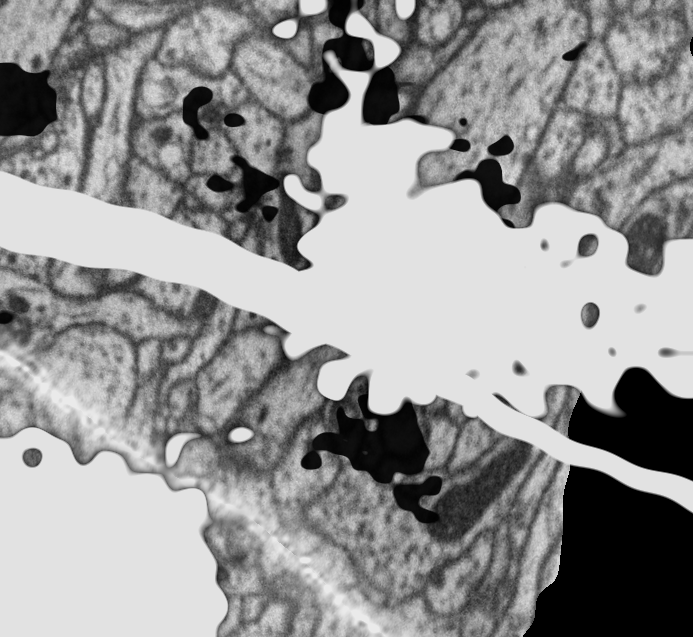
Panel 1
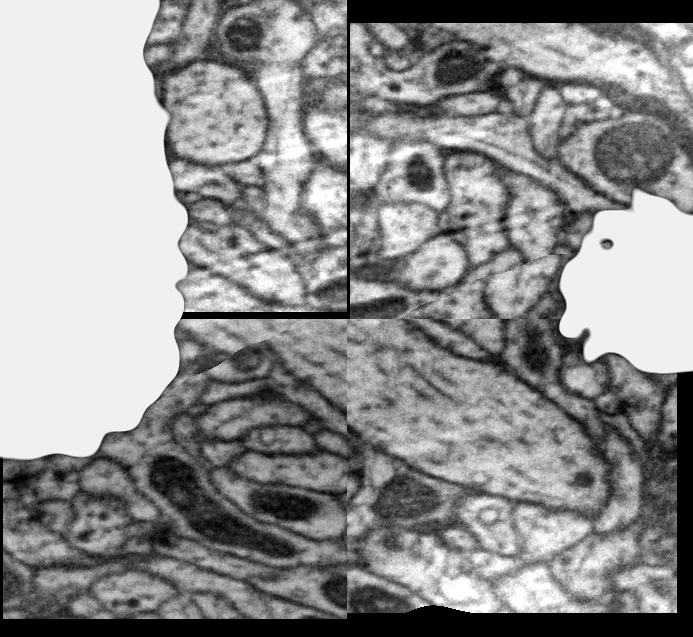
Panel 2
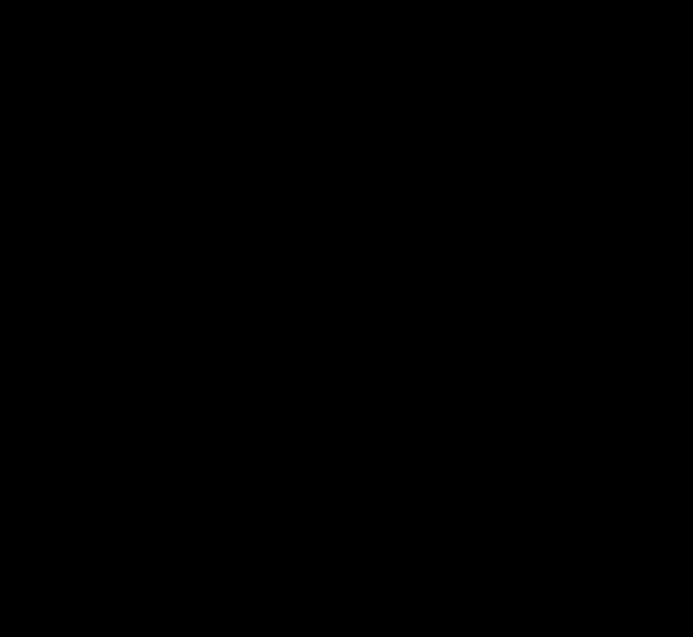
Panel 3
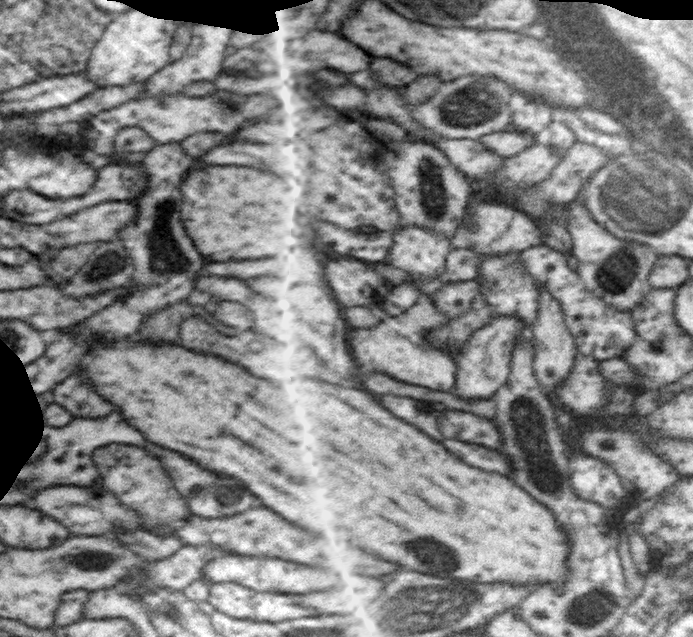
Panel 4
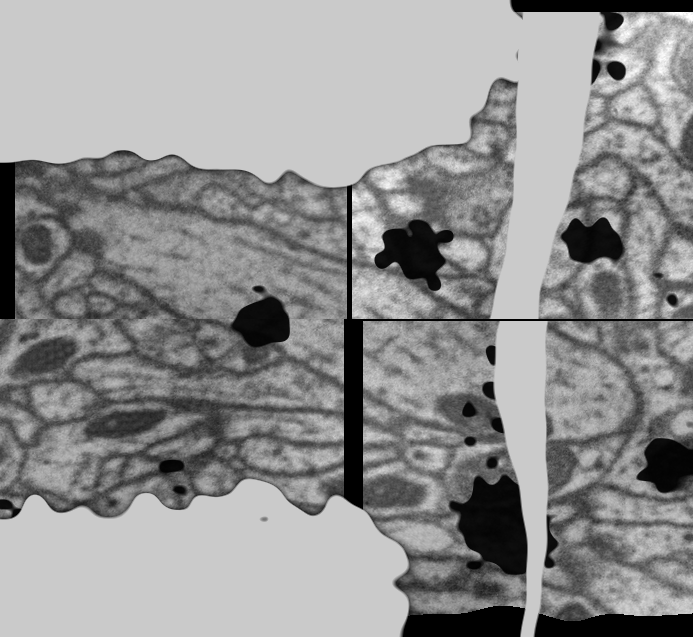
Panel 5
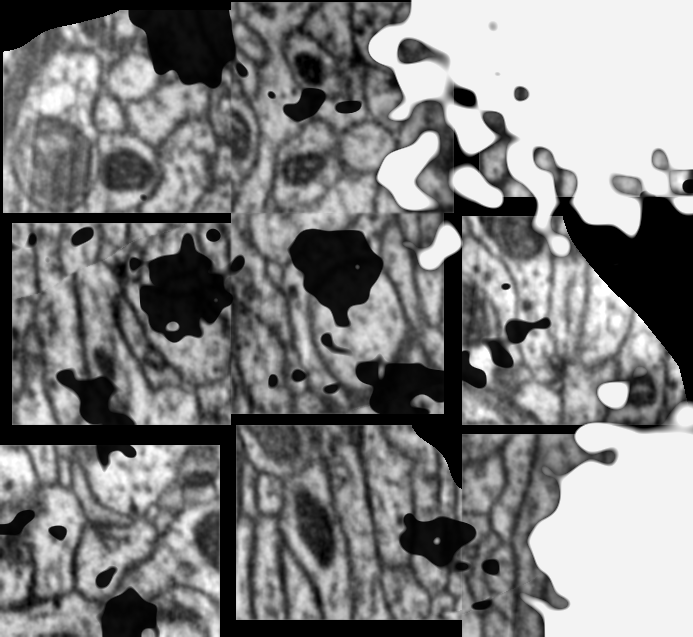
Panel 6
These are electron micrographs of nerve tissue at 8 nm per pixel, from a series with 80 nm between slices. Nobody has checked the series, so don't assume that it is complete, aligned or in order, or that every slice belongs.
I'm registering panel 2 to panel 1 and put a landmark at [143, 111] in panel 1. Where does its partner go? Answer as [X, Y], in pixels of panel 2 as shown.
[443, 160]

